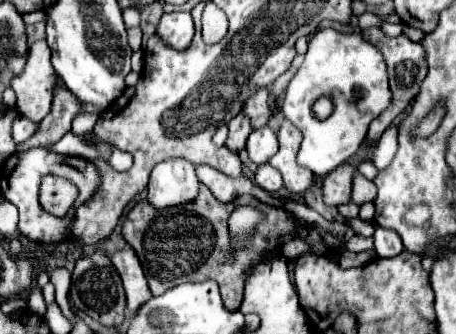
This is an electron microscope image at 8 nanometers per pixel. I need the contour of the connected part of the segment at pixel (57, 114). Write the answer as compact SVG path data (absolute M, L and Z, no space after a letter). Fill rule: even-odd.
M56 85L54 87L54 99L52 99L52 111L48 113L46 119L42 119L40 129L36 131L36 135L32 135L28 141L20 143L16 147L16 151L26 151L32 147L48 147L50 143L58 141L66 129L70 129L70 123L76 115L80 113L88 113L84 111L86 105L82 105L64 85Z

